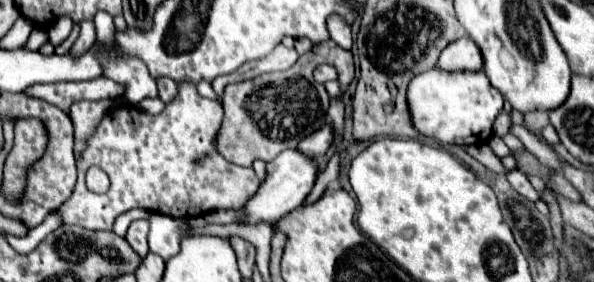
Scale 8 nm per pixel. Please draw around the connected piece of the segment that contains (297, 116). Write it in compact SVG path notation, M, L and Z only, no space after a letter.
M326 40L300 56L298 64L286 72L262 74L240 84L228 84L222 96L224 122L216 138L216 148L220 154L238 166L252 166L252 162L258 158L270 162L282 150L296 148L302 138L318 130L328 120L330 98L322 86L318 90L318 84L312 78L312 70L318 64L330 64L338 70L338 82L348 86L354 80L354 68L350 66L350 60L352 52L342 50L332 40Z

